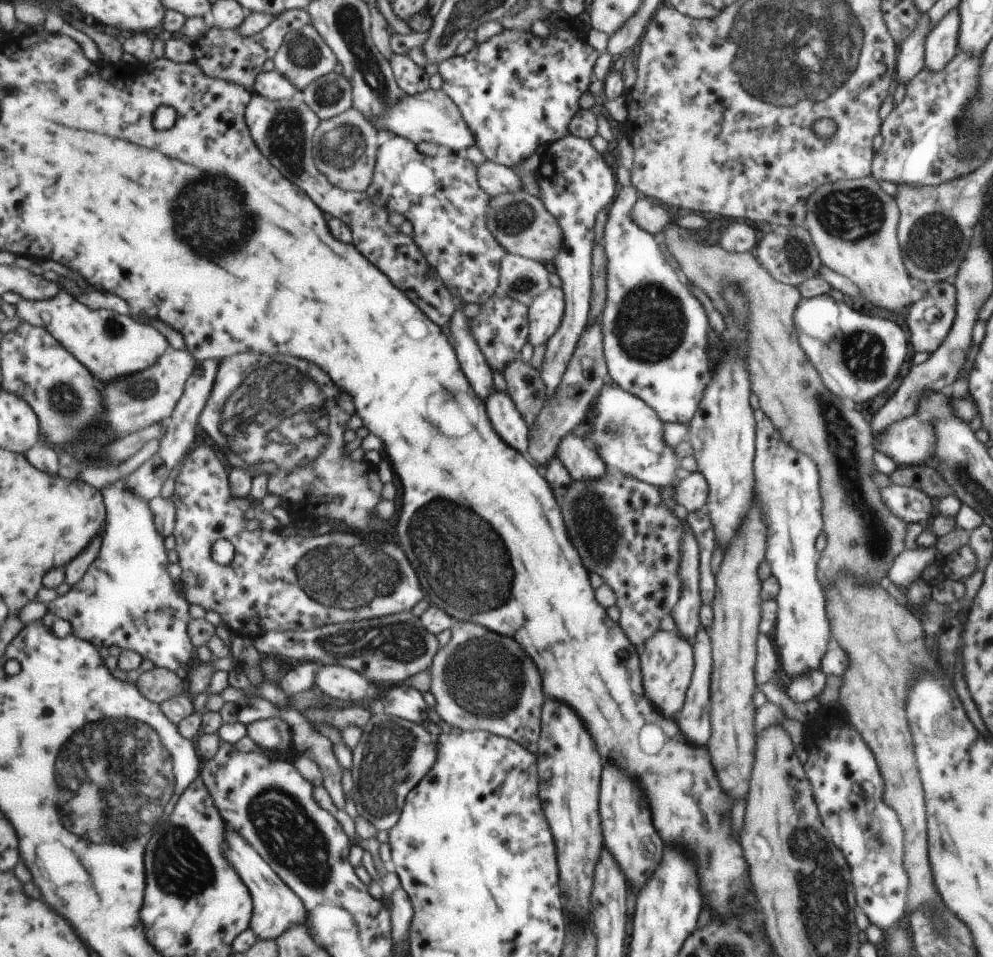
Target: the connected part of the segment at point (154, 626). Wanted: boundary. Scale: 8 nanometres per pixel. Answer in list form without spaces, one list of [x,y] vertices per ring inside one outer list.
[[[126,478],[110,488],[104,488],[102,492],[107,524],[100,558],[94,562],[82,582],[78,582],[68,593],[54,600],[49,605],[49,610],[57,617],[68,620],[76,636],[93,642],[99,649],[120,646],[122,649],[139,652],[158,667],[185,674],[196,654],[196,645],[189,633],[190,622],[194,619],[193,604],[170,576],[166,537],[158,530],[157,517],[151,502],[142,498],[138,492],[130,490]]]

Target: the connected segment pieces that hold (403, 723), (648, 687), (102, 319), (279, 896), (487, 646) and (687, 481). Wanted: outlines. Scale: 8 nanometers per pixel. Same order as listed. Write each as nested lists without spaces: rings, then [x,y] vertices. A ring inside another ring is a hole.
[[[381,710],[373,711],[364,726],[358,748],[354,749],[354,787],[352,797],[360,816],[376,830],[392,830],[401,816],[406,795],[432,770],[438,760],[438,746],[432,742],[428,730]]]
[[[677,630],[656,632],[646,640],[640,651],[641,672],[644,680],[645,695],[649,697],[654,708],[666,716],[666,718],[677,718],[678,713],[684,706],[684,696],[690,686],[692,670],[694,670],[694,656],[692,646],[686,642]]]
[[[62,289],[52,300],[40,302],[22,299],[15,306],[22,322],[44,327],[53,333],[96,378],[106,384],[152,368],[172,346],[170,340],[164,337],[164,332],[158,328],[115,310],[94,310],[66,289]]]
[[[228,826],[228,846],[226,846],[226,856],[232,862],[234,868],[241,873],[242,878],[249,885],[250,890],[253,892],[255,902],[255,913],[253,916],[253,923],[251,929],[262,940],[278,940],[284,936],[286,932],[290,932],[294,926],[298,924],[308,924],[309,909],[306,906],[305,900],[282,880],[279,872],[274,870],[270,861],[254,848],[240,832]]]
[[[455,621],[451,629],[451,639],[444,646],[439,647],[438,652],[434,655],[433,661],[429,670],[431,672],[431,686],[429,691],[436,698],[435,710],[440,715],[444,722],[448,722],[453,728],[463,731],[481,730],[494,733],[495,735],[509,738],[510,740],[517,741],[518,744],[525,746],[534,755],[538,754],[538,740],[541,738],[541,713],[542,704],[544,704],[544,692],[542,692],[542,678],[540,672],[536,668],[536,664],[530,660],[530,656],[520,648],[520,644],[514,638],[506,638],[501,634],[496,634],[480,624],[474,624],[470,621]]]
[[[700,471],[684,473],[683,478],[674,485],[674,500],[688,512],[700,510],[708,503],[708,482]]]

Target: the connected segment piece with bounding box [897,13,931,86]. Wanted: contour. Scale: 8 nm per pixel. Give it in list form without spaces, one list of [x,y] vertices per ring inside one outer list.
[[[922,13],[916,30],[900,46],[901,54],[897,66],[899,84],[908,86],[910,80],[924,68],[924,44],[930,31],[930,18]]]

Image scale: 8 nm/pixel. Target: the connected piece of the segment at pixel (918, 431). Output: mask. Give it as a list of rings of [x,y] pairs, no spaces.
[[[918,412],[888,424],[888,428],[874,438],[878,438],[875,452],[888,456],[897,467],[924,465],[937,447],[934,424],[927,415]]]

